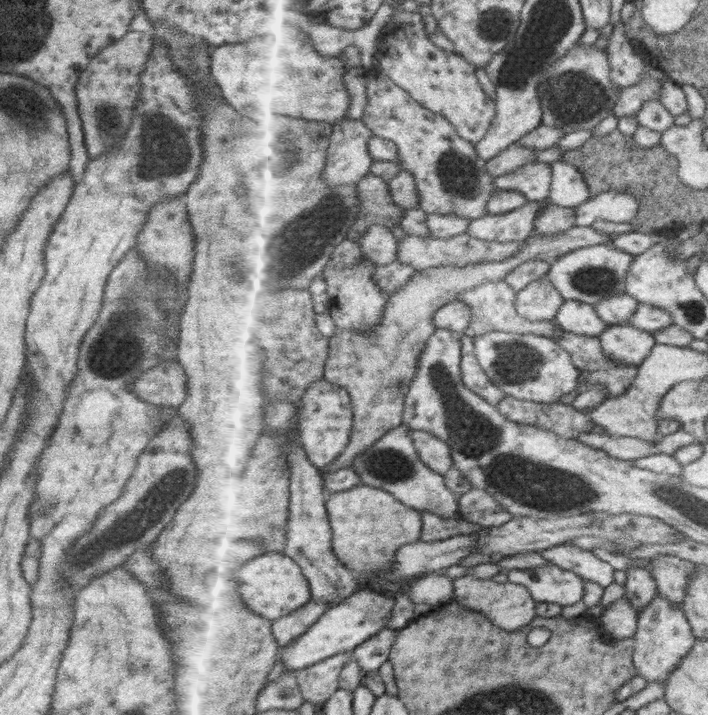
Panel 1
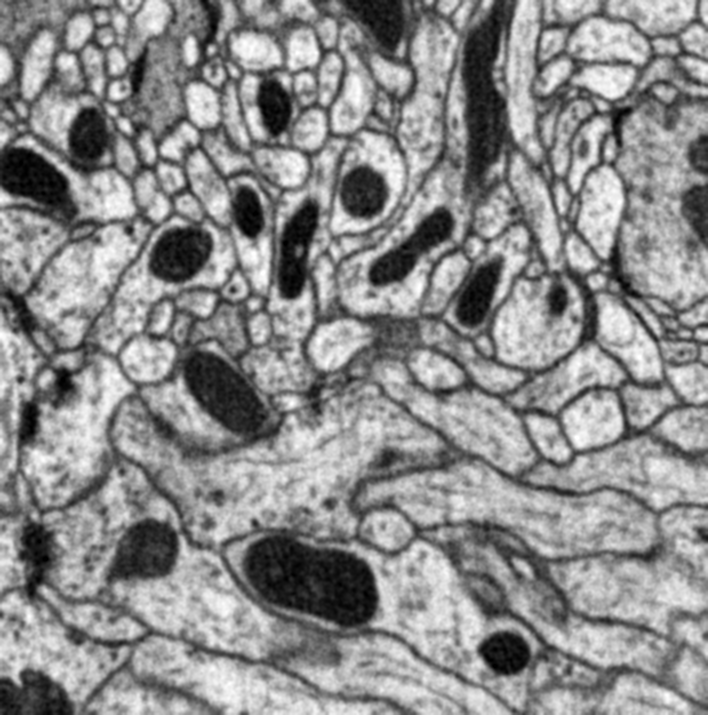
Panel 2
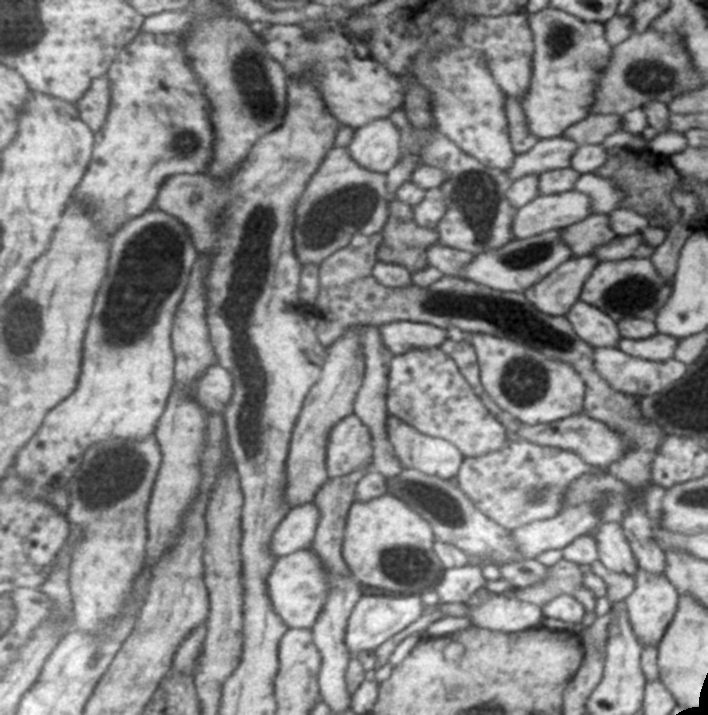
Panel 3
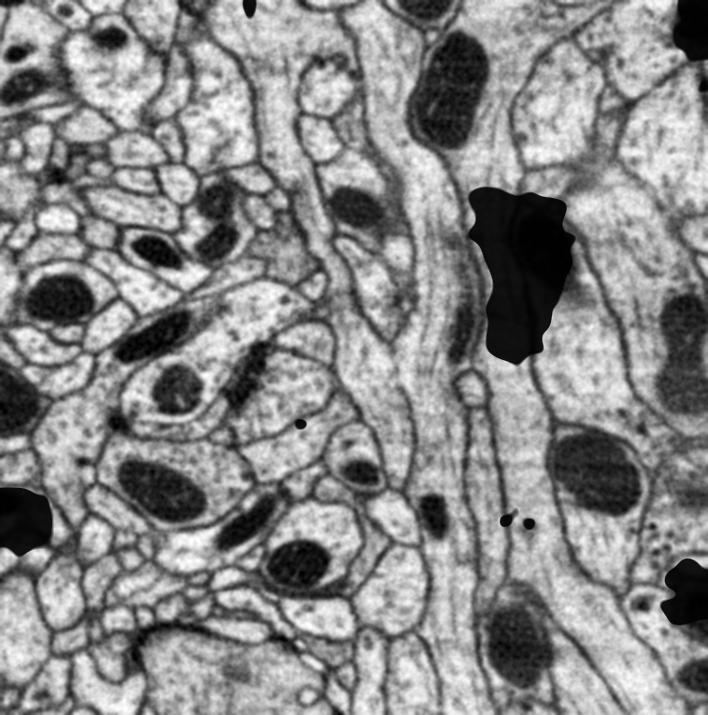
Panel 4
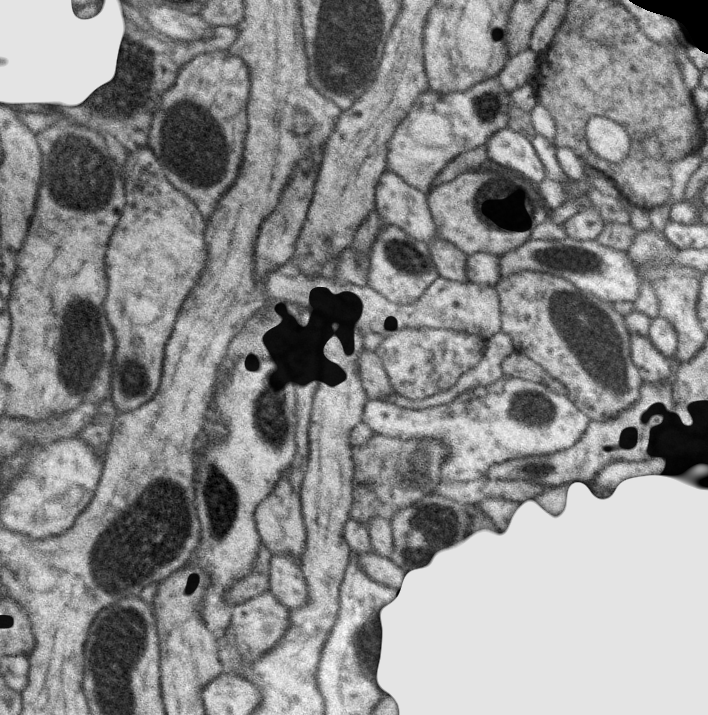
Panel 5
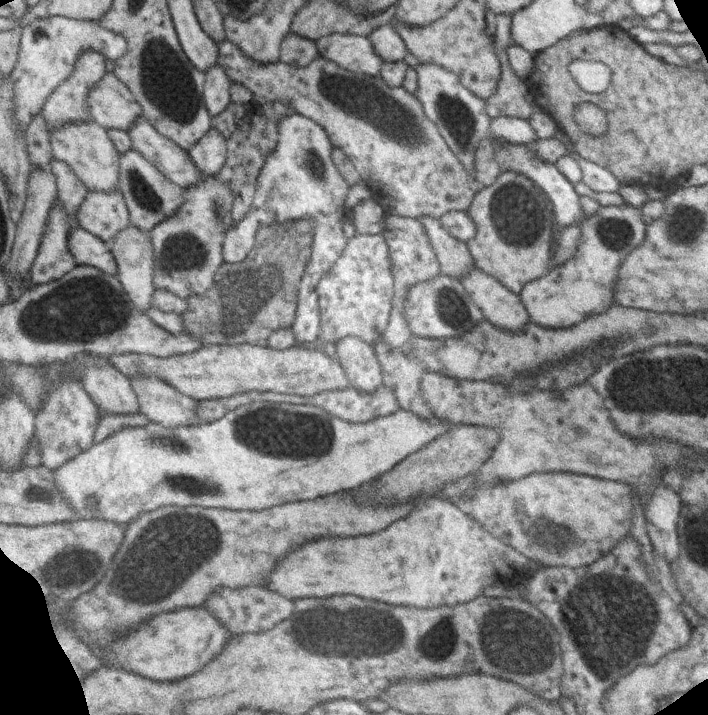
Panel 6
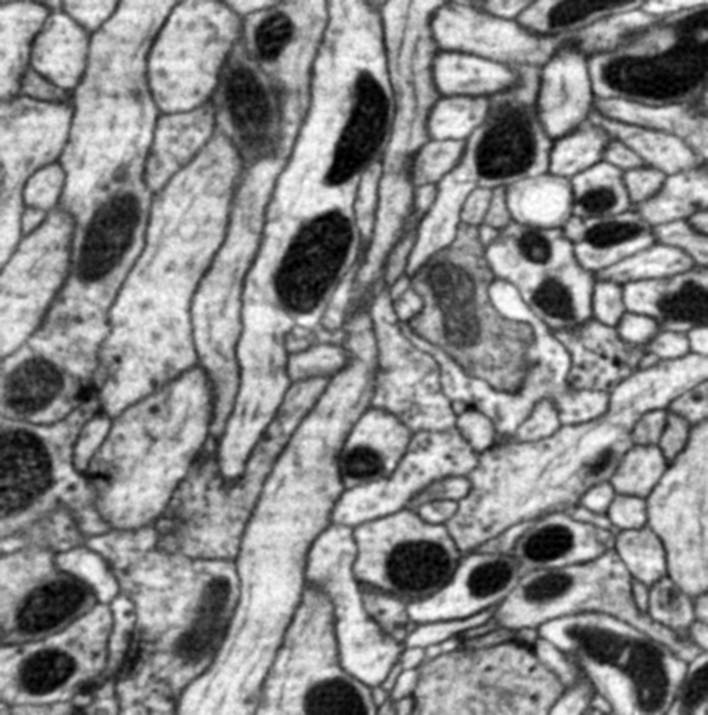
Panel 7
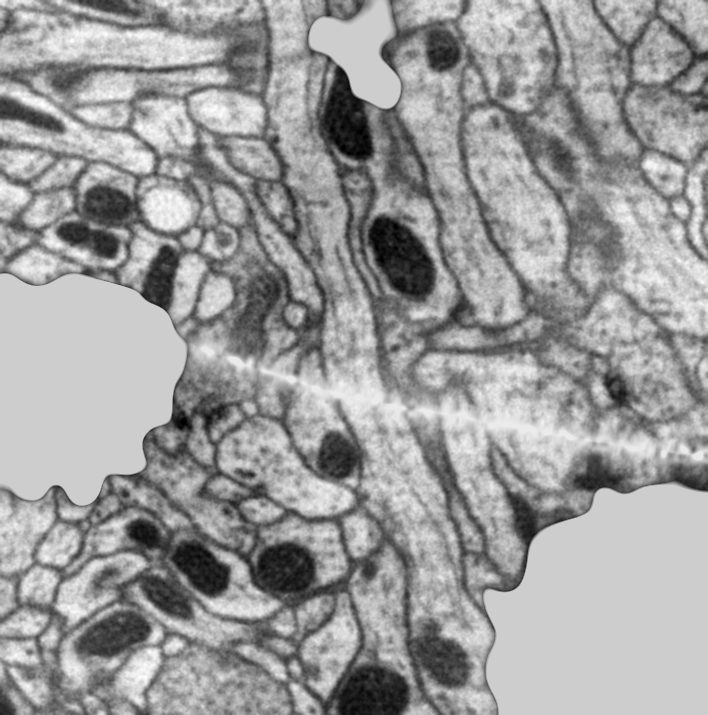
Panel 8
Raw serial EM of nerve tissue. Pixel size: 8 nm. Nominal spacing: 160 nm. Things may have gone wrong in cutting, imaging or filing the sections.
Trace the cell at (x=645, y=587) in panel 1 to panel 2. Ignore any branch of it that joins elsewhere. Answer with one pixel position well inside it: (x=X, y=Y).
(x=556, y=73)

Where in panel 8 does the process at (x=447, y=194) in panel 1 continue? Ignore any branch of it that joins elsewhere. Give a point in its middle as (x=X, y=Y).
(x=157, y=283)

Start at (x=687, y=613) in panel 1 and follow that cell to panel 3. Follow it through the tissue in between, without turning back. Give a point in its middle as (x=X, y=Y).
(x=707, y=583)

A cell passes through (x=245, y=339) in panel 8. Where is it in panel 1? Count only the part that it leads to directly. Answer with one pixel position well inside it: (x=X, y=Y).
(x=378, y=206)

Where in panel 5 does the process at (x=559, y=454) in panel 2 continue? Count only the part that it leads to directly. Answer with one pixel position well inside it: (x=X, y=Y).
(x=399, y=203)

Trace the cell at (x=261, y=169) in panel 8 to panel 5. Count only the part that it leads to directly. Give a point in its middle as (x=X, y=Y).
(x=281, y=523)

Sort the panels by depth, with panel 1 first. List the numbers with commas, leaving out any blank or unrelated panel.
1, 2, 3, 4, 5, 6, 7, 8

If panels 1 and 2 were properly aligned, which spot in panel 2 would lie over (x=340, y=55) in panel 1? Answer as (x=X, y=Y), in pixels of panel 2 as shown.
(x=61, y=387)

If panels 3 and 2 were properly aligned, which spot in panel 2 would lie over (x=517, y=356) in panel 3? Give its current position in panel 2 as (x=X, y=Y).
(x=345, y=195)

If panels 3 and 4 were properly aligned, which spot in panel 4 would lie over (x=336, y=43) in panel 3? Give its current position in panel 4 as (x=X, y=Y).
(x=371, y=43)

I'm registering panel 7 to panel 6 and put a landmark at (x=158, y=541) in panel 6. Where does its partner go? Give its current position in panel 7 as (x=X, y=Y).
(x=268, y=103)

